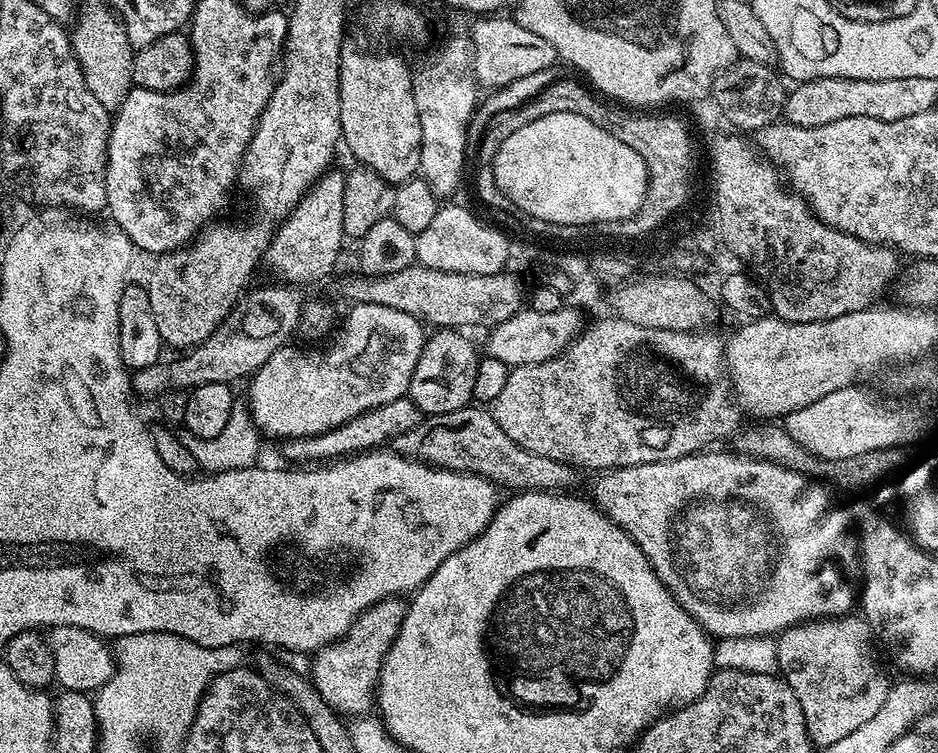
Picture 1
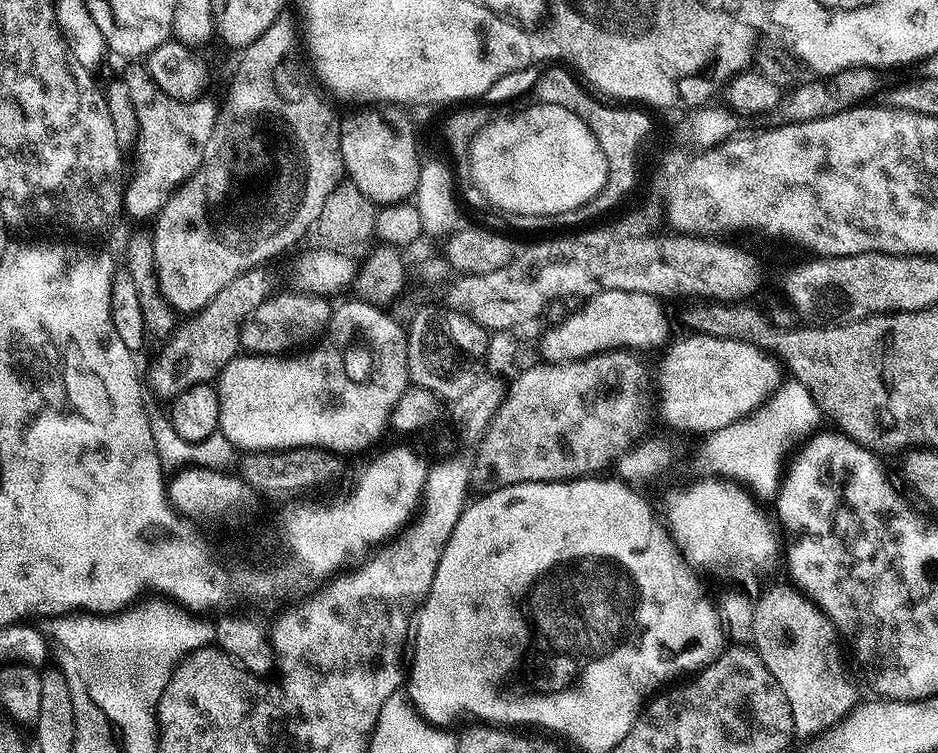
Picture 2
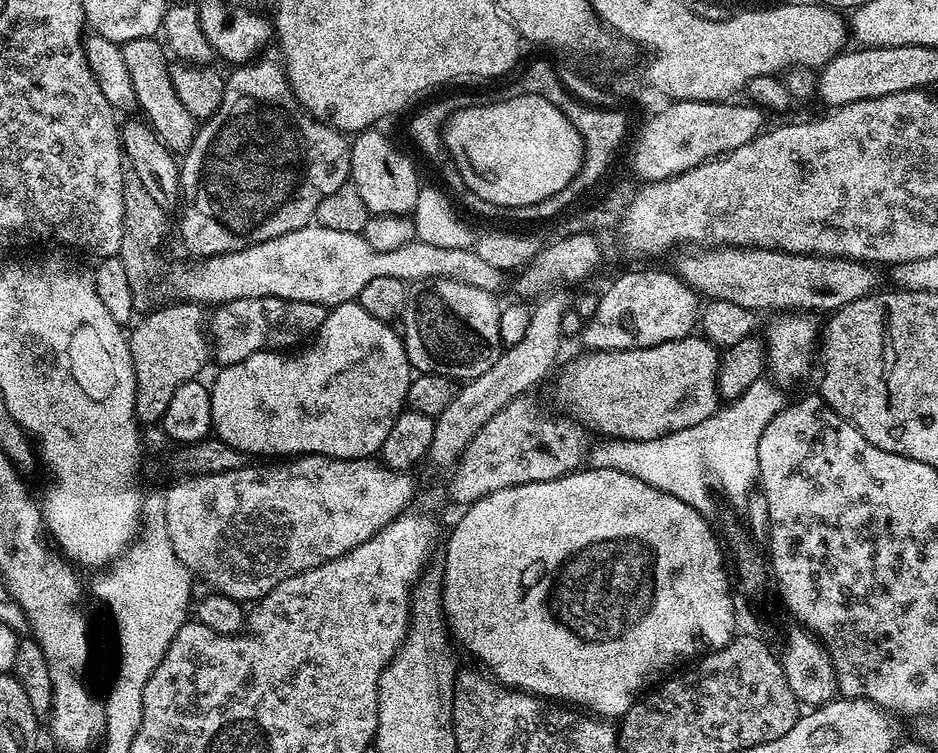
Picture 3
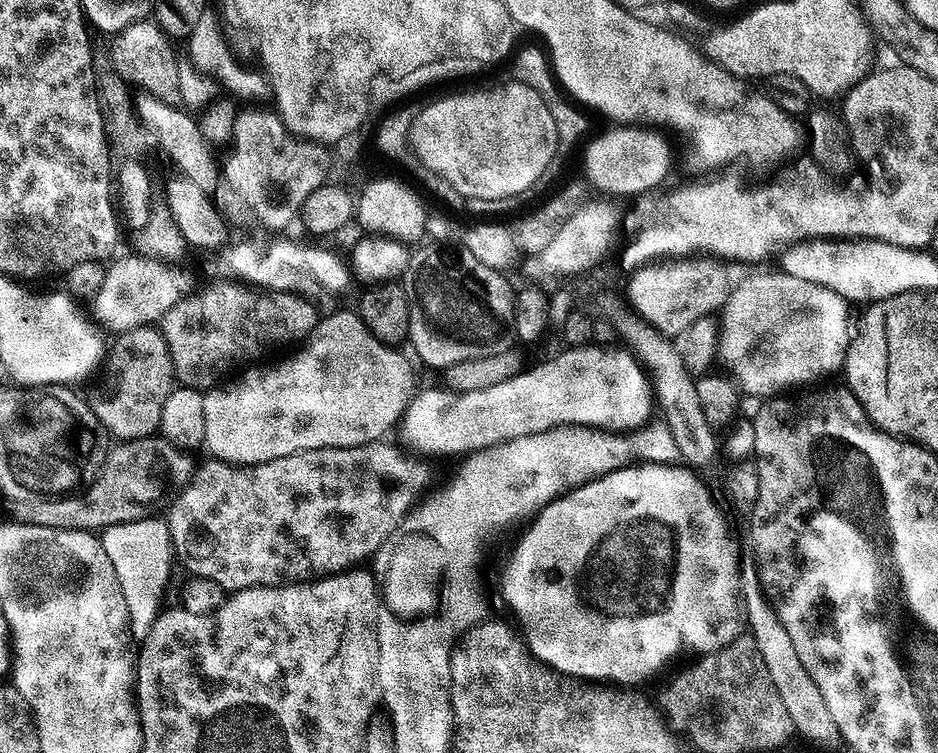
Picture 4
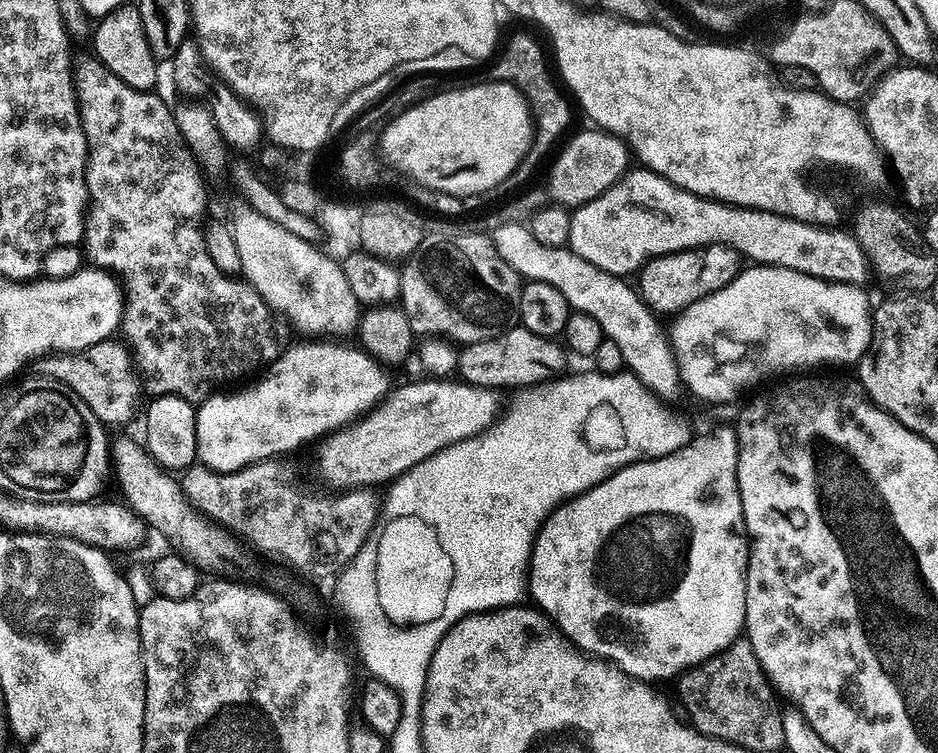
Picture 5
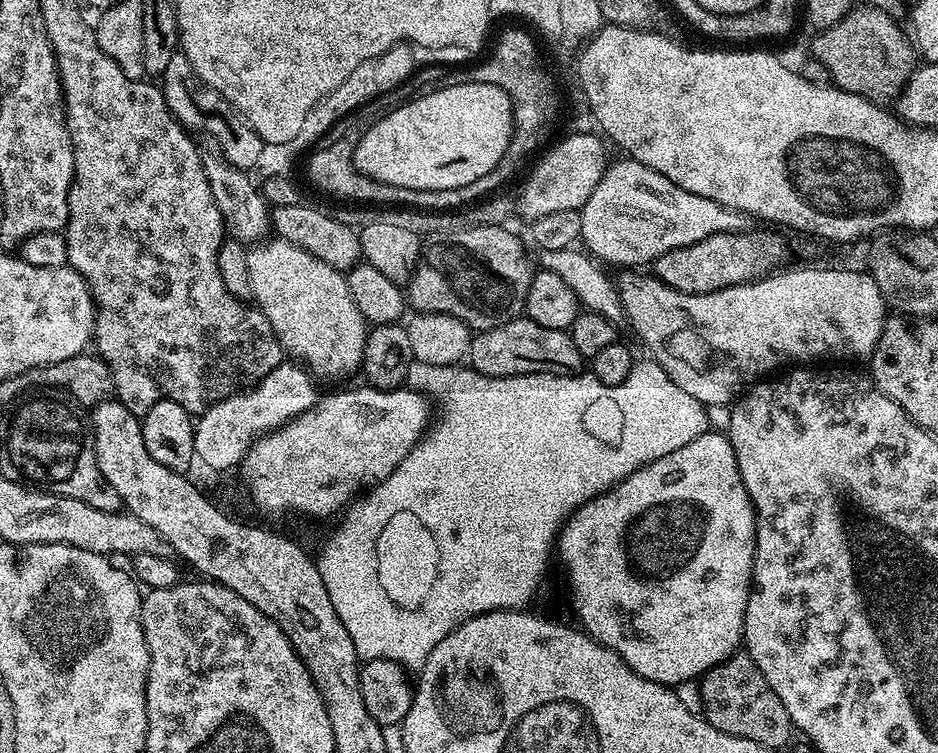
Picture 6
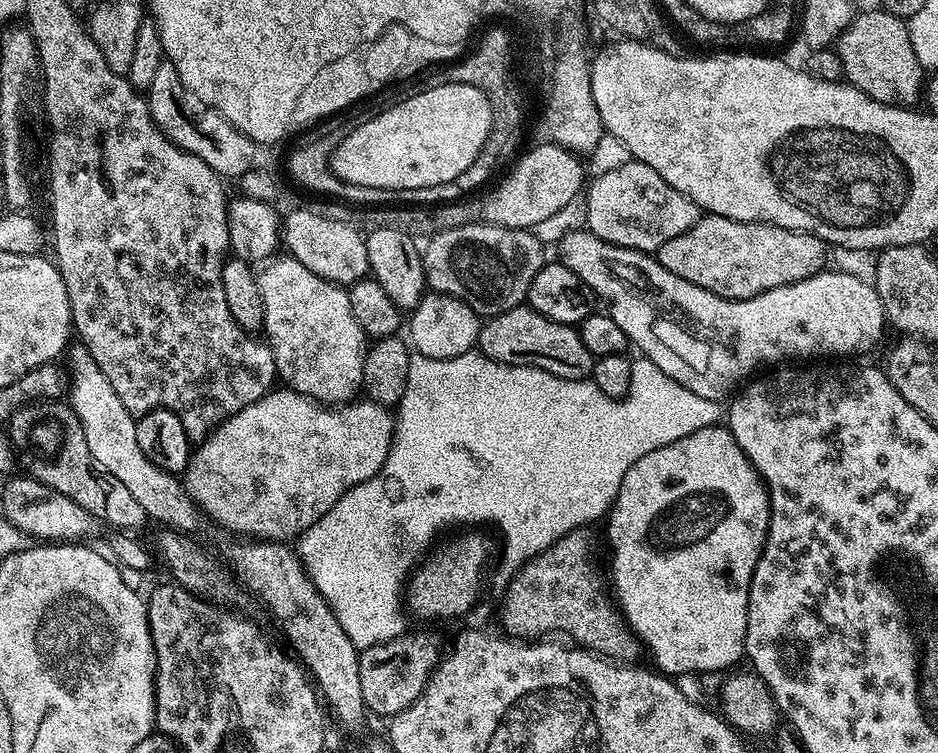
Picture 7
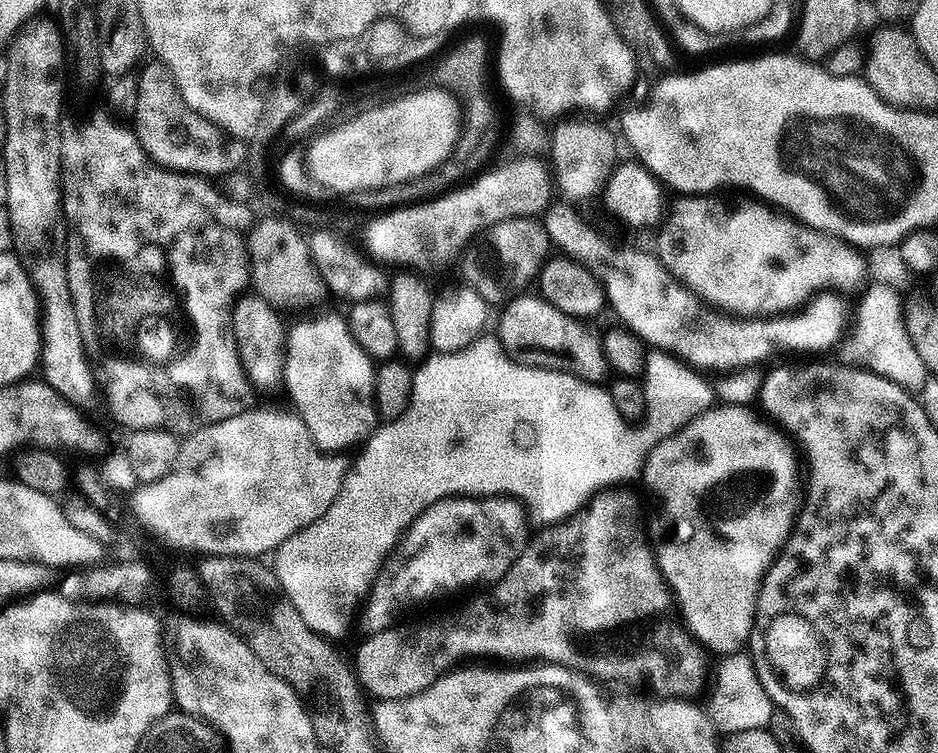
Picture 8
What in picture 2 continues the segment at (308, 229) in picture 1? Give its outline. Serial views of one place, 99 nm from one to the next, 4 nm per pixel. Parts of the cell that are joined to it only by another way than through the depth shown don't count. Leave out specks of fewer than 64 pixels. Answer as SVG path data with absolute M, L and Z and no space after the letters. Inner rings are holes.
M245 274L238 277L234 282L230 282L230 286L226 286L215 296L210 303L202 309L202 311L189 315L188 320L179 325L167 337L164 349L156 356L156 361L152 364L152 370L148 376L146 374L146 384L156 396L161 396L165 402L171 401L180 392L185 392L190 386L195 384L207 384L215 381L223 368L237 355L240 348L240 323L248 316L253 308L257 308L263 300L269 299L273 295L272 280L268 276L256 276L260 274Z

